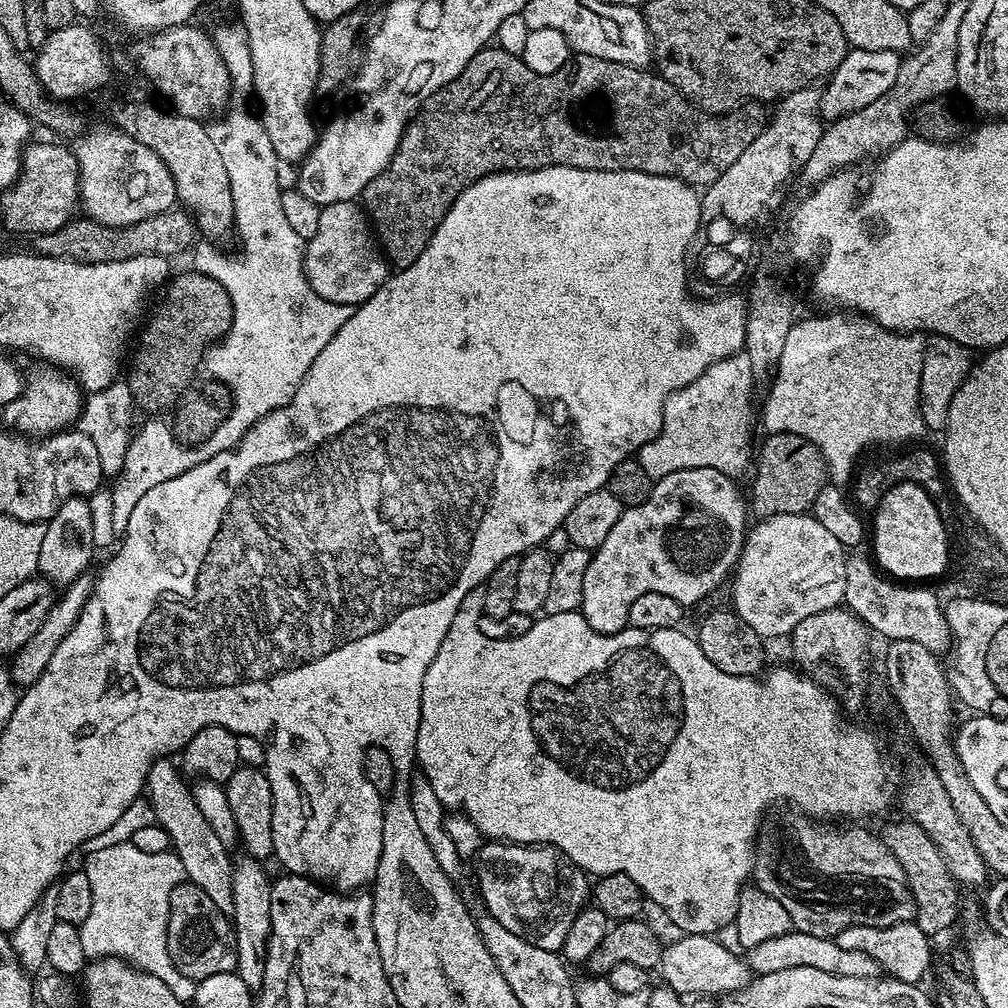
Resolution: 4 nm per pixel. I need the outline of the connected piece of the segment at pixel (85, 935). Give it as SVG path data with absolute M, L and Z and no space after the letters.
M129 843L120 845L108 844L106 850L98 850L87 857L89 860L82 864L86 878L90 878L90 890L94 893L94 903L90 905L90 915L86 922L78 925L82 948L89 958L111 956L127 960L129 964L141 972L154 974L154 978L162 978L166 986L177 998L192 1002L195 998L197 981L186 978L176 969L172 955L168 949L168 919L170 918L170 894L185 879L182 862L172 850L162 854L146 854L138 850L138 846Z

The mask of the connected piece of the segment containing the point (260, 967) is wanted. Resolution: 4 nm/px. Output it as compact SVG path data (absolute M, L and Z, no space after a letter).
M247 854L236 856L233 868L233 910L230 915L236 931L236 970L251 990L259 990L266 970L266 950L270 934L270 890L272 880L264 873L265 865Z

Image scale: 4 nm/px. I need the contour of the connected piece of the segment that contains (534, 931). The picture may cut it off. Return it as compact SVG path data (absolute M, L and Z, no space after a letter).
M485 842L480 847L480 851L476 853L474 857L474 863L476 863L476 882L475 885L478 887L478 896L482 901L484 900L483 907L487 913L492 915L514 935L519 935L526 942L532 943L536 947L541 947L542 950L548 950L559 953L564 947L566 942L566 934L570 934L570 922L574 922L574 918L578 918L578 914L584 907L589 903L590 900L590 880L582 869L577 868L575 864L570 860L562 858L560 849L553 848L551 844L509 844L507 842Z

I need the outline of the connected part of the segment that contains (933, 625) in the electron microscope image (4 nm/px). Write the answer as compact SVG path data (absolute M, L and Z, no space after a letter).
M860 554L849 555L844 562L846 590L843 603L848 611L854 613L875 635L877 632L878 635L885 636L885 641L919 642L931 652L947 653L950 648L948 620L944 616L942 604L936 601L935 594L928 589L931 587L893 582L881 575L877 565L869 557L868 561L866 557L856 555Z

